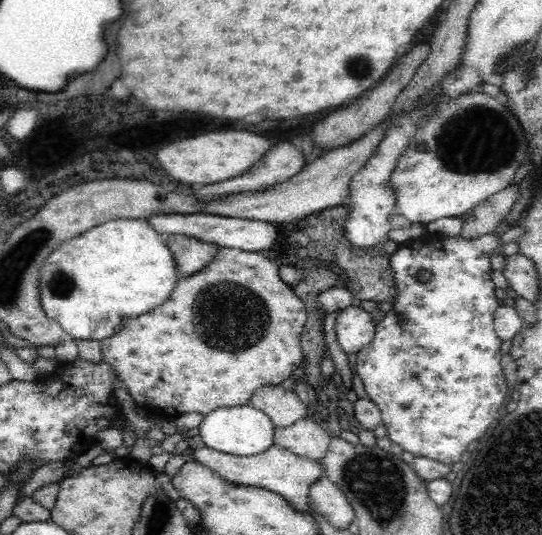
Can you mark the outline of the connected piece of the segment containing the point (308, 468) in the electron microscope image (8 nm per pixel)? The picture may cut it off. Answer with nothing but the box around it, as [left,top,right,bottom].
[188,444,323,514]

